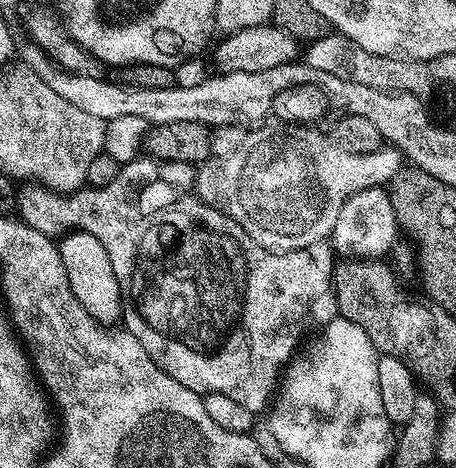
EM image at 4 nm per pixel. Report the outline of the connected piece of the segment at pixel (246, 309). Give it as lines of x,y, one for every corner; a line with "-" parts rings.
135,159
125,162
119,168
116,179
112,179
112,183
108,183
108,187
100,187
99,189
83,187
73,193
64,194
43,189
33,183
27,184
25,187
19,188
16,193
17,216
25,225
46,234
51,239
71,231
87,233
100,239
104,251
108,251
108,263
112,263
112,271
116,271
116,283
120,283
120,295
122,296
120,321
125,332
132,334
140,343
140,347
144,347
144,351
148,351
151,359
169,377
176,379
176,383
184,383
184,387
188,387
199,395
223,393
236,399
236,403
248,407
248,411
252,411
255,415
261,414
261,409
263,408
263,412
271,404
276,393
276,382
279,380
284,367
290,364
291,357
299,348
298,340
301,339
302,333
308,332
309,329
315,328
314,330
317,330
319,327
327,325
333,317
338,316
338,304
334,294
336,254
333,244
329,240
317,241
308,247
285,251
260,247
260,243
256,243
256,239
252,239
242,230
240,223
236,223
228,215
224,215
213,205
207,205
201,197
193,192
190,192
191,194
173,193
172,190
166,189
161,193
158,189
150,189
150,181
157,179
160,165
153,159
142,160

